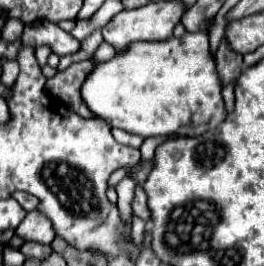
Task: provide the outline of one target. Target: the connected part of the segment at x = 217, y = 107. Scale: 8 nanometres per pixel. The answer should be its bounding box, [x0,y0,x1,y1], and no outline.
[82,31,226,137]

